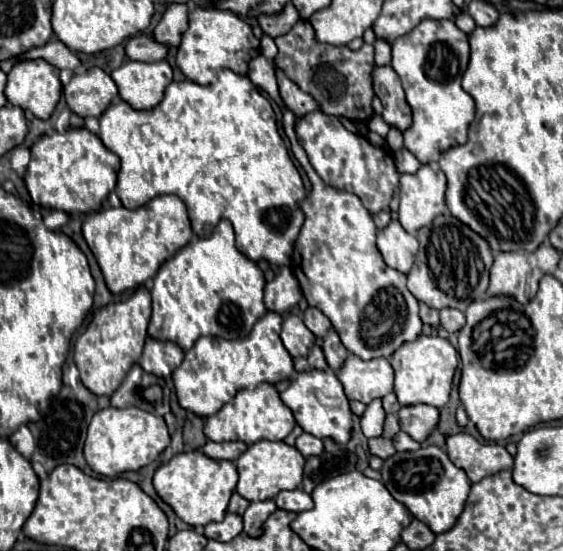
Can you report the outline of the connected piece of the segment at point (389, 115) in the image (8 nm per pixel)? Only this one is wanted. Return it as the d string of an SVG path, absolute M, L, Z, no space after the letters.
M391 65L375 67L375 71L373 71L373 91L385 107L383 109L385 123L399 129L401 133L407 131L411 127L411 107L405 99L401 79L393 71Z

